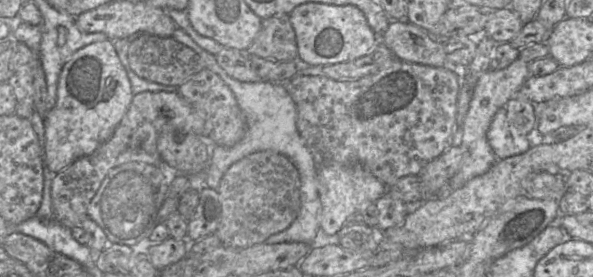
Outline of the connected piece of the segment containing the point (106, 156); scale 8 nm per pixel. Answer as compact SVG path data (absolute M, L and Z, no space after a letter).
M145 91L133 95L131 104L113 135L94 152L83 156L55 174L51 185L52 209L55 219L72 229L80 227L88 217L87 207L107 173L122 164L140 162L158 165L162 161L157 139L164 127L187 131L208 140L210 123L178 92Z

